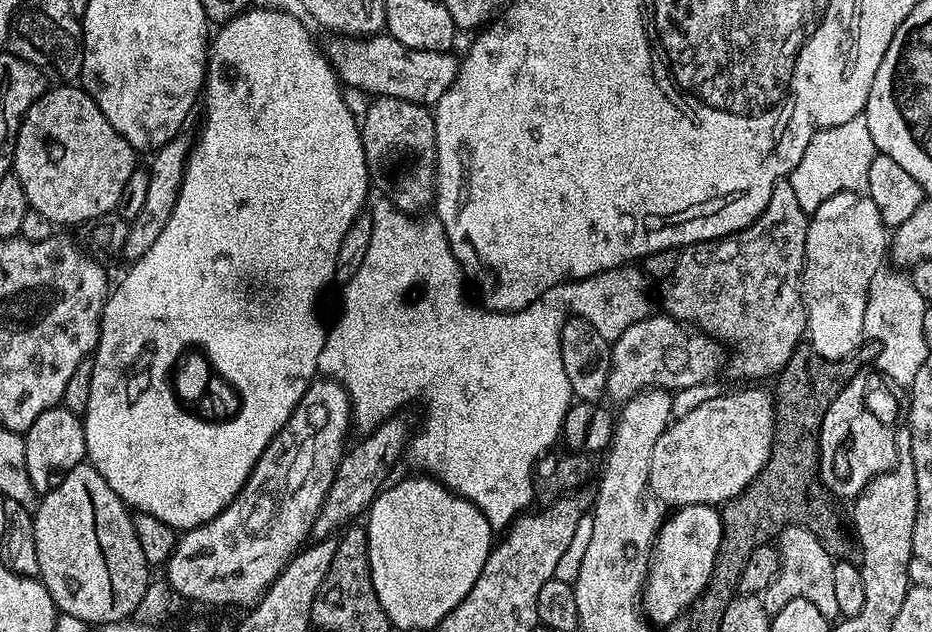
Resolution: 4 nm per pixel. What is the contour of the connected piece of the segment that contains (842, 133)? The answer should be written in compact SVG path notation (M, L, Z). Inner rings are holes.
M863 115L850 118L850 122L842 122L842 126L823 128L814 138L810 138L810 146L806 146L806 154L802 154L802 162L790 177L794 186L794 194L798 198L798 206L811 214L839 192L864 192L868 186L870 162L878 155L874 146L874 138L870 138L870 126Z

